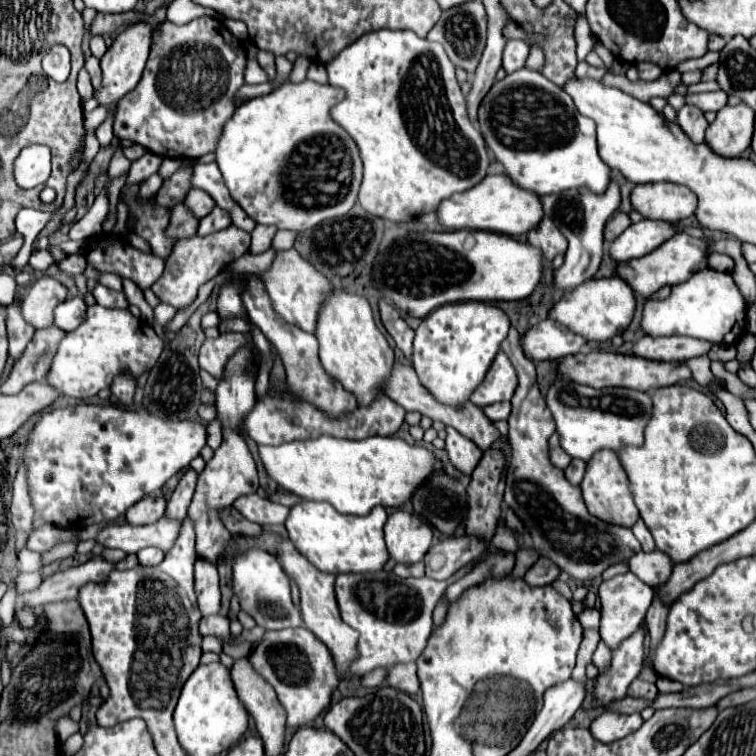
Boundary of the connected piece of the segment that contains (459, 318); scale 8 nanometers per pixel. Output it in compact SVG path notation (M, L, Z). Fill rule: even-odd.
M481 302L447 304L433 310L417 328L413 342L413 368L423 386L441 402L461 406L471 392L483 382L499 344L507 338L509 318L497 306L483 306Z

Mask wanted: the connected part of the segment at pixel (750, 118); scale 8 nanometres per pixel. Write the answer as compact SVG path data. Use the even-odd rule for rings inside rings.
M725 106L717 112L713 124L709 124L705 140L721 156L741 156L751 144L755 126L755 112L749 106Z

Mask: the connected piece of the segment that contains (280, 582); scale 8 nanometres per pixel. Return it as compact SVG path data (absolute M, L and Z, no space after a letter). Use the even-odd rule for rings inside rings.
M247 550L239 554L233 562L233 592L241 600L241 608L255 618L259 626L265 630L281 630L281 628L299 628L303 624L299 608L291 600L289 576L277 562L277 558L265 550Z

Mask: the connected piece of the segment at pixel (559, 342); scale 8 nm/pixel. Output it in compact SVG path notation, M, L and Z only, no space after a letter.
M549 318L521 336L521 348L529 360L559 360L569 354L577 354L583 344L583 336L573 334Z

